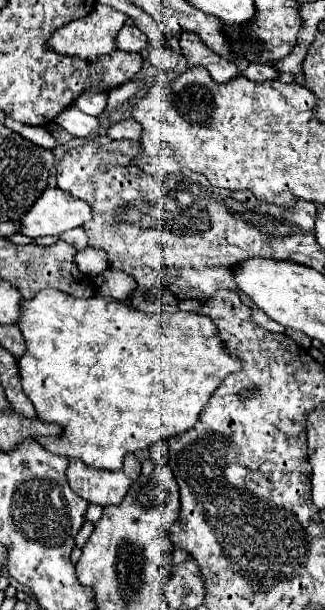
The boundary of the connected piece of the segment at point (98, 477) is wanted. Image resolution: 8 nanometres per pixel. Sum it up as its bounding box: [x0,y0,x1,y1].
[67,454,141,506]

